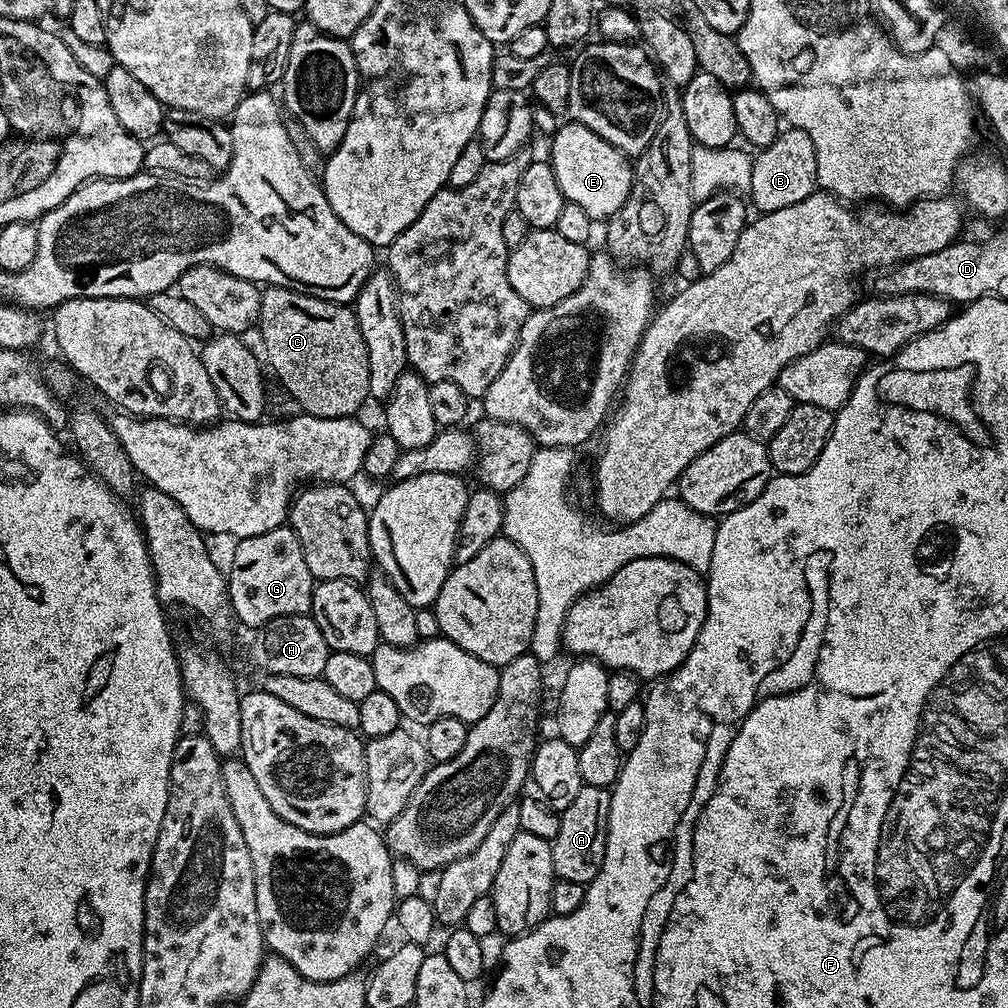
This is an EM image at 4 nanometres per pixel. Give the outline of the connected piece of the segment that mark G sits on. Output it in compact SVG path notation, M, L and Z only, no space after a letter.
M281 526L274 530L266 530L266 534L254 534L245 540L236 540L236 549L232 552L232 569L227 569L228 601L232 604L232 614L240 620L248 630L261 628L279 616L303 616L311 613L314 577L310 574L310 566L306 566L306 554L302 554L300 540L291 526Z

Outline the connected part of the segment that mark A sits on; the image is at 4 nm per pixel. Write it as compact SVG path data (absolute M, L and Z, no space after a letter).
M585 784L578 790L574 802L559 813L560 825L556 828L556 837L551 837L552 857L557 877L570 882L587 885L600 872L606 854L608 837L608 815L612 793L609 789Z

